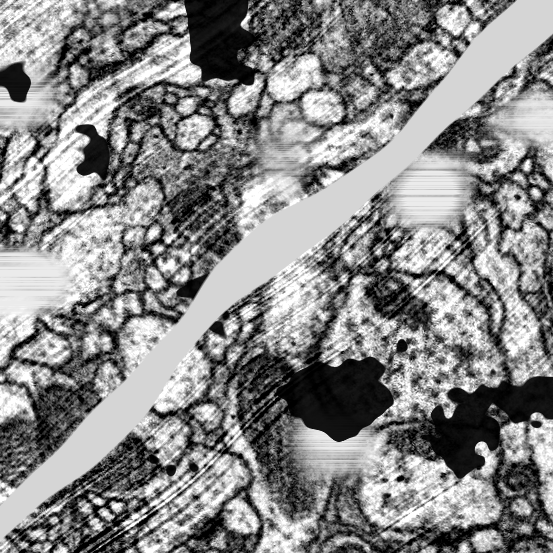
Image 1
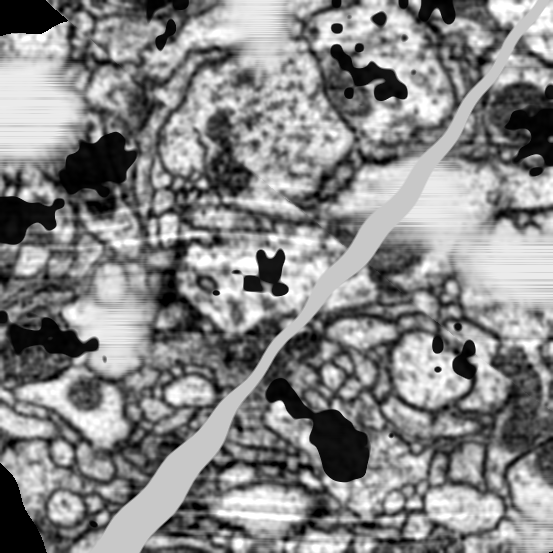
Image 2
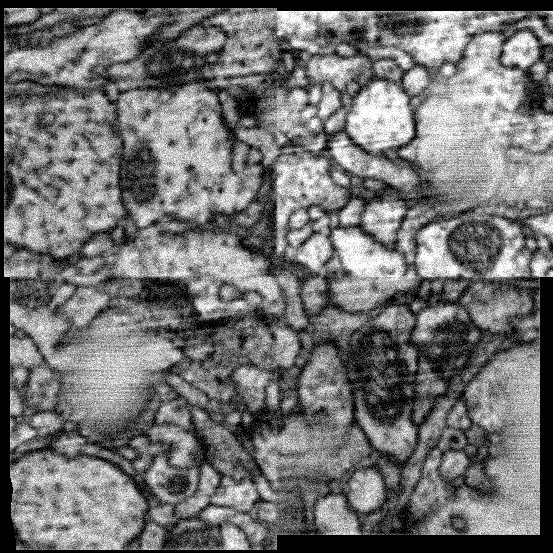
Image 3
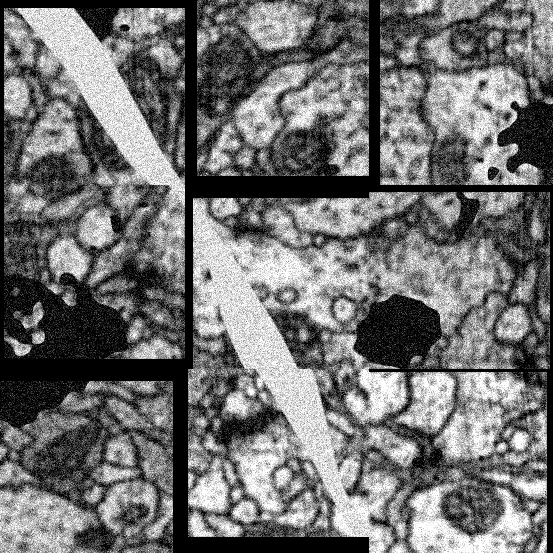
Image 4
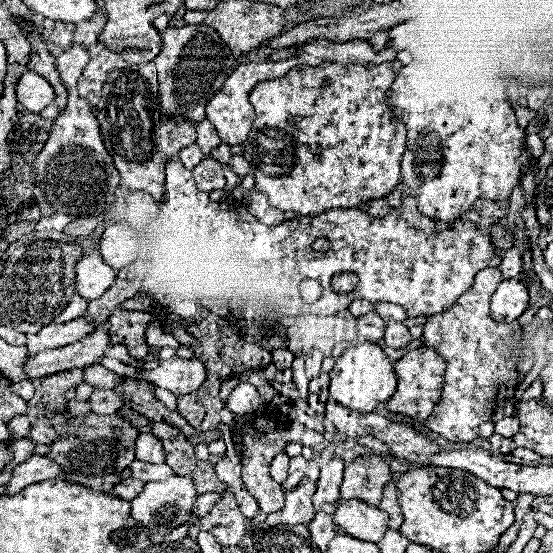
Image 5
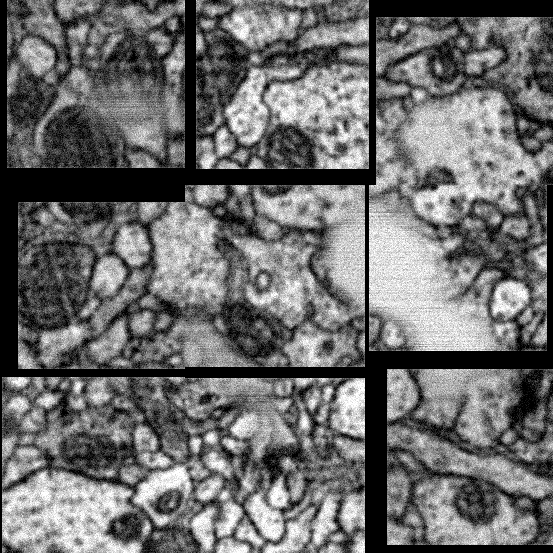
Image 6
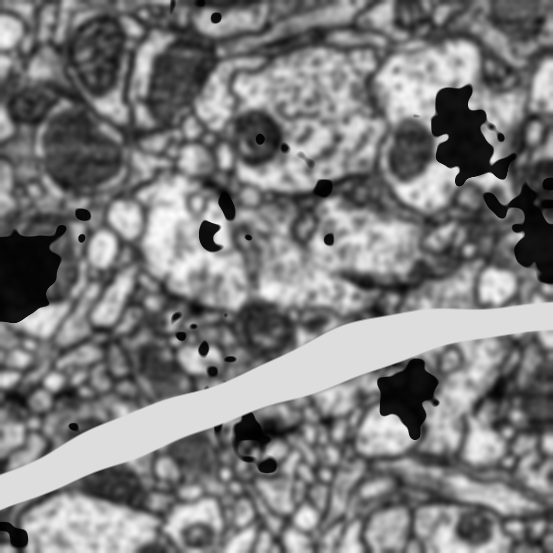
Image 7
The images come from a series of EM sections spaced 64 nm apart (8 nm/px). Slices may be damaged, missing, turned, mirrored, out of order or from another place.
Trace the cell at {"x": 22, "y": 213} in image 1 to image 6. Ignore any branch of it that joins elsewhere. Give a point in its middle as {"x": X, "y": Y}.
{"x": 245, "y": 533}

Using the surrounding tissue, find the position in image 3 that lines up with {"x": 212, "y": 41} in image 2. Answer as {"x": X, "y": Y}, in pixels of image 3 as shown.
{"x": 27, "y": 74}

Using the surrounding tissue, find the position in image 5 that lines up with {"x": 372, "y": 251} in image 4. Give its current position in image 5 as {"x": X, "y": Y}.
{"x": 355, "y": 236}

